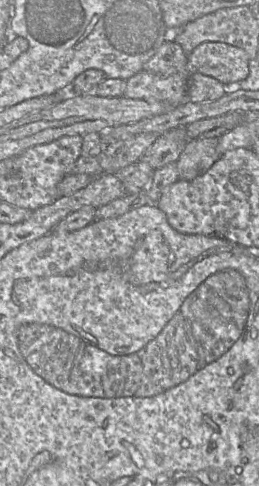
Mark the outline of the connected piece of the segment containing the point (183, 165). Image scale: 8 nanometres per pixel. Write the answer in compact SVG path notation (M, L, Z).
M218 138L188 140L176 162L179 179L186 181L195 179L205 173L218 157Z

